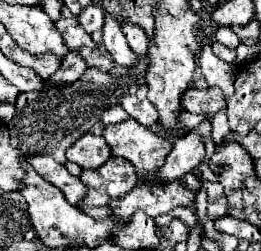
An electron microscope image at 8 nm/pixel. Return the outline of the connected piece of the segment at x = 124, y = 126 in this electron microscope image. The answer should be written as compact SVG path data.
M127 118L127 120L123 120L119 124L113 124L113 126L105 126L103 128L103 138L107 140L107 144L111 148L111 154L115 158L129 160L139 172L145 172L145 174L151 174L153 170L163 166L165 156L169 154L169 140L153 134L149 128L141 126L139 122L133 122L133 118Z

